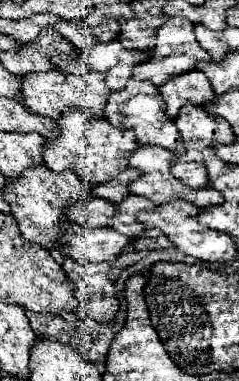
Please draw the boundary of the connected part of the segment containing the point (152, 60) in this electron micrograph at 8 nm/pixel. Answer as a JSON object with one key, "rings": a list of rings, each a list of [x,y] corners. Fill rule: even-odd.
{"rings":[[[166,16],[164,18],[164,26],[156,28],[156,46],[152,50],[148,50],[148,60],[140,62],[132,68],[132,78],[134,80],[148,80],[154,86],[164,84],[170,76],[188,72],[192,68],[196,68],[196,60],[208,60],[208,52],[204,52],[204,48],[200,48],[194,30],[192,30],[192,22],[184,20],[184,18],[174,18],[174,16]]]}

